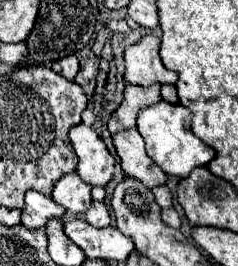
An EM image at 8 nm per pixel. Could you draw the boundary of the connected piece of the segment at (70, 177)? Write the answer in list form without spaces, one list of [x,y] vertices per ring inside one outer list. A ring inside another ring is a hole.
[[[76,172],[64,174],[52,190],[52,200],[64,206],[70,214],[82,216],[92,206],[92,186],[86,184]]]

